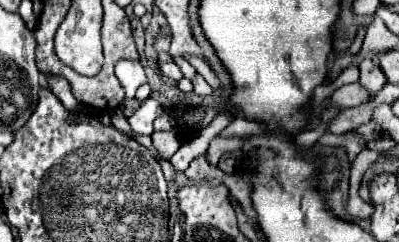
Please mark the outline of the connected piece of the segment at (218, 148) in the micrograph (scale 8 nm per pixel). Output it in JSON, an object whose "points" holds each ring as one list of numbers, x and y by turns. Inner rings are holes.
{"points":[[213,138,211,144,209,144,209,148,207,148,207,162,209,162,211,166,217,166,219,158,221,158,225,152,229,152,229,150,239,150,241,144,243,144,243,138,229,138,229,140,225,140,225,138]]}

